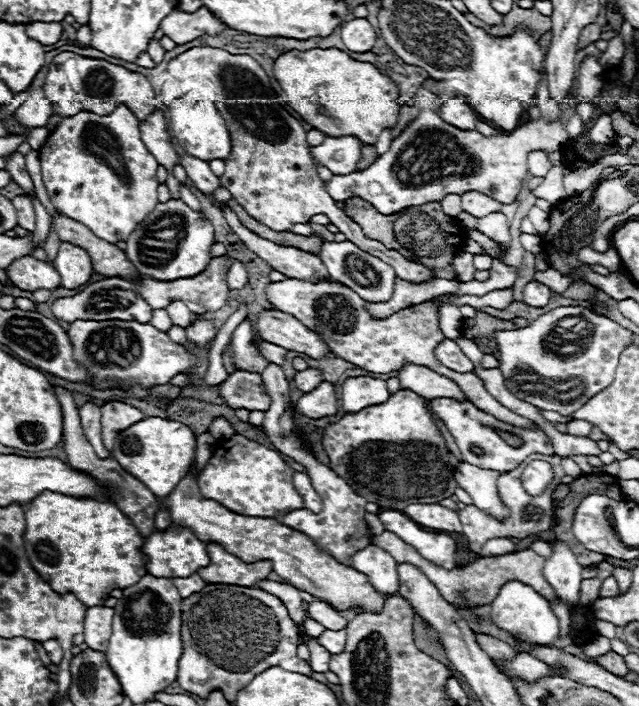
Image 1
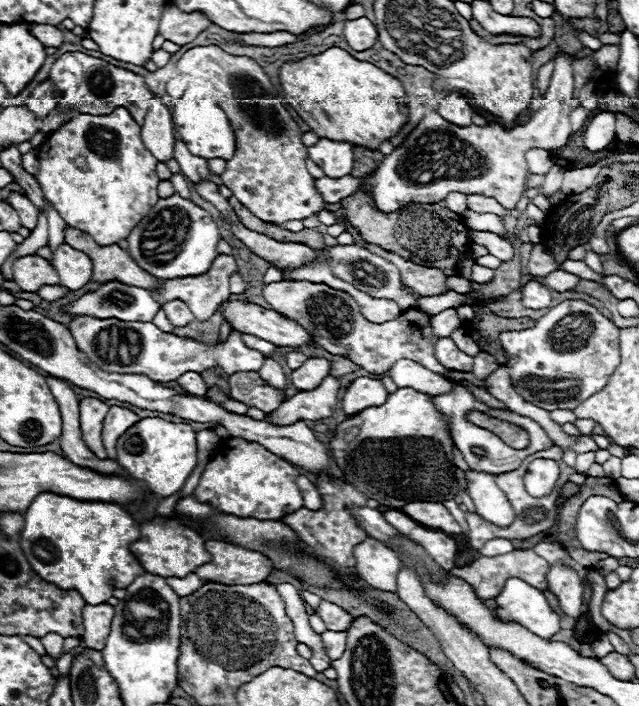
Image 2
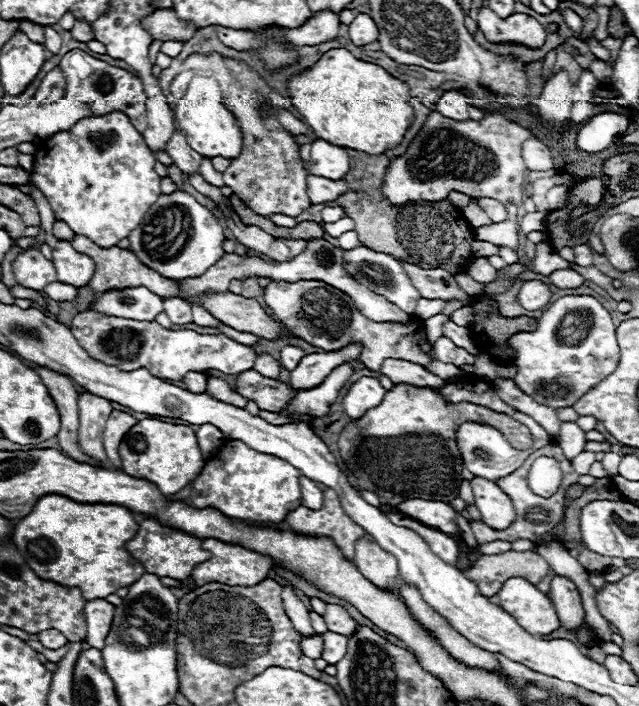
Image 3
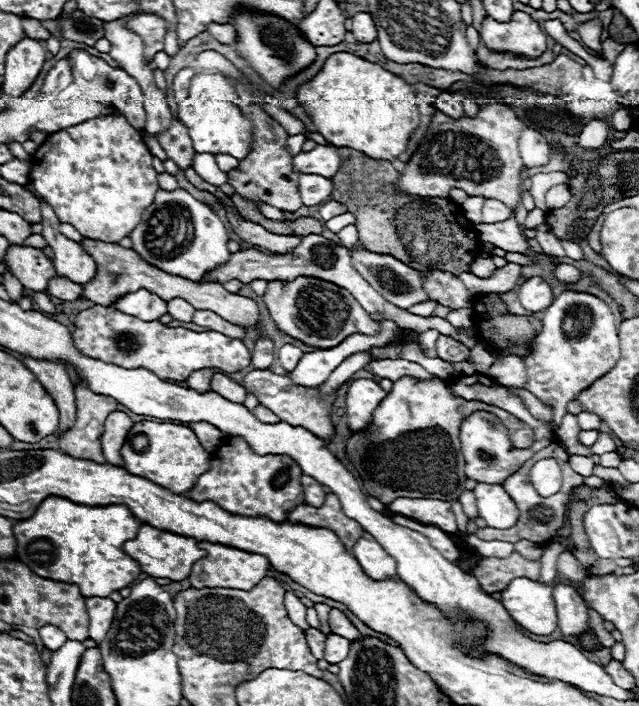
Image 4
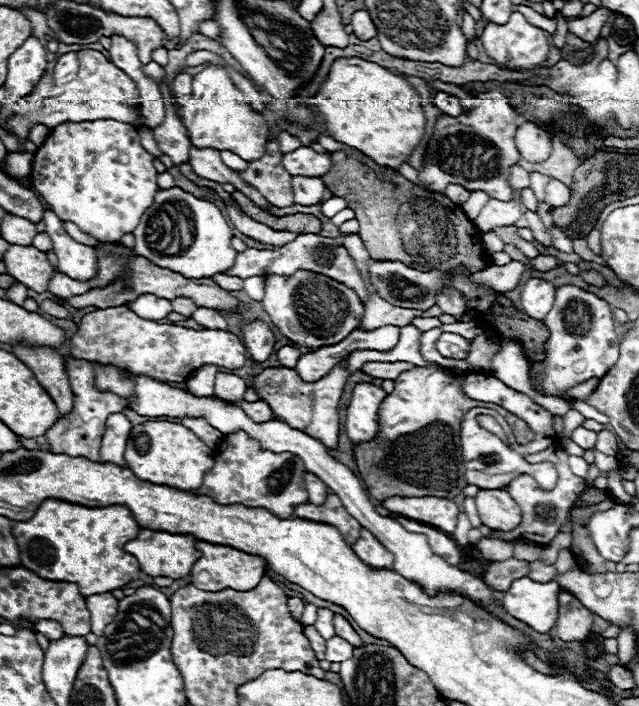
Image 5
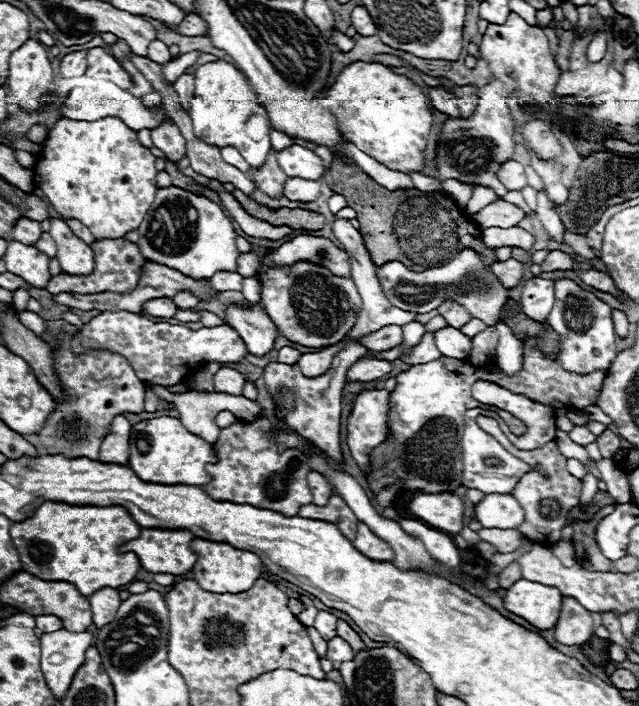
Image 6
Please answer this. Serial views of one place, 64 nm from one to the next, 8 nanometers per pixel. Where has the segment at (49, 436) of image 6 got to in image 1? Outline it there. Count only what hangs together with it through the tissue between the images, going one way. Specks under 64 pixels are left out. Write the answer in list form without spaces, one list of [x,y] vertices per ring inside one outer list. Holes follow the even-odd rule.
[[[84,404],[80,408],[80,420],[82,420],[82,430],[86,440],[92,444],[94,452],[98,454],[98,458],[108,458],[110,452],[104,448],[102,444],[102,436],[100,436],[100,406],[96,404]]]

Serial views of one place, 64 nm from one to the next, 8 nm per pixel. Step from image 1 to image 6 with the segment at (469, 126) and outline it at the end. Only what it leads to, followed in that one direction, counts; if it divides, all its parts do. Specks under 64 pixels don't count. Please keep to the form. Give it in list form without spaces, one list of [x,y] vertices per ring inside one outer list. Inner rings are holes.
[[[430,88],[428,100],[430,100],[430,104],[432,104],[436,110],[444,112],[446,116],[450,116],[450,118],[458,118],[458,116],[460,116],[460,110],[458,110],[452,94],[448,94],[448,92],[444,92],[444,90]]]

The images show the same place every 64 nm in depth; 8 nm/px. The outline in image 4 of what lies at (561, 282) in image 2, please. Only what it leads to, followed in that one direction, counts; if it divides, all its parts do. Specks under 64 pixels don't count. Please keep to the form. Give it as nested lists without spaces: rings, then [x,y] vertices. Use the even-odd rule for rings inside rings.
[[[558,264],[554,274],[556,274],[556,280],[562,284],[576,284],[578,282],[578,270],[570,264]]]

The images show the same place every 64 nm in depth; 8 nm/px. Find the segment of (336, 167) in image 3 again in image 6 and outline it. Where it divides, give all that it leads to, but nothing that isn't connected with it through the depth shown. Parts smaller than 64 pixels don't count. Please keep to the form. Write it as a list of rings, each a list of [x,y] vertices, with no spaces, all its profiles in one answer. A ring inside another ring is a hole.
[[[290,146],[286,150],[276,152],[280,168],[292,178],[292,176],[304,176],[308,180],[318,180],[324,174],[322,160],[304,146]]]

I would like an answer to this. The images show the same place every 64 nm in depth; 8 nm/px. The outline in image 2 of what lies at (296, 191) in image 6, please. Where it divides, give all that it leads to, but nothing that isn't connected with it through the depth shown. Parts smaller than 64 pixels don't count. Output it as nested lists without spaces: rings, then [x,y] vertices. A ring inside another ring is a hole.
[[[568,54],[554,56],[554,72],[540,110],[526,126],[506,130],[502,124],[492,122],[486,128],[456,126],[444,120],[436,110],[428,110],[408,138],[384,156],[382,164],[364,180],[354,176],[344,178],[318,178],[316,188],[326,202],[334,204],[352,196],[360,186],[372,196],[380,212],[396,212],[406,204],[434,204],[442,202],[450,192],[482,194],[498,200],[504,208],[516,208],[522,192],[526,190],[526,152],[530,148],[562,148],[572,136],[570,112],[574,106],[574,78],[572,58]]]

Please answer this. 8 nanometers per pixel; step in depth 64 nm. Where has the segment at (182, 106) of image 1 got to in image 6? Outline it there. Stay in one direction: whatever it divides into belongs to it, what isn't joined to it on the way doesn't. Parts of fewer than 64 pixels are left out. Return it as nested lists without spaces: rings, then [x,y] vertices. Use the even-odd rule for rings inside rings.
[[[224,60],[208,62],[200,66],[194,74],[194,100],[188,110],[188,116],[194,126],[194,136],[210,146],[234,146],[250,168],[258,168],[270,148],[271,124],[268,114],[252,96],[248,80],[240,70]]]

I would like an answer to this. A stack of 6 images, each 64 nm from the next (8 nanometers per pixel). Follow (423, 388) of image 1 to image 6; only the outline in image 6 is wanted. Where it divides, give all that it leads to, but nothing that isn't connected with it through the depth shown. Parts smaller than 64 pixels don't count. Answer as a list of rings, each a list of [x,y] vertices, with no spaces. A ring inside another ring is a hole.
[[[358,360],[356,364],[352,364],[352,368],[348,370],[348,380],[376,380],[382,378],[384,374],[390,374],[394,370],[394,366],[386,360]]]

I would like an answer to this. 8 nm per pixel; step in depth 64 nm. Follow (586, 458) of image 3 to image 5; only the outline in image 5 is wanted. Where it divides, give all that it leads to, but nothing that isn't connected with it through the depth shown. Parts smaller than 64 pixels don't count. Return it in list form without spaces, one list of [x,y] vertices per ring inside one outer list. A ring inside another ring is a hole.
[[[570,456],[570,458],[568,458],[568,466],[570,466],[570,470],[572,470],[576,476],[582,476],[582,478],[588,476],[590,464],[588,464],[584,458],[580,458],[580,456]]]

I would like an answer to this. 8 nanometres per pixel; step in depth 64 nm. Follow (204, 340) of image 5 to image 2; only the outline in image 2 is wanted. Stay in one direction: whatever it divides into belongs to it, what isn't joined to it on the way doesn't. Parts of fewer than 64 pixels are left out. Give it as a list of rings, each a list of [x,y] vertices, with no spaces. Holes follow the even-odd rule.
[[[76,316],[68,330],[74,336],[78,350],[84,352],[86,358],[100,370],[118,374],[144,374],[160,384],[176,380],[184,372],[204,372],[214,364],[222,366],[226,374],[258,372],[266,360],[258,350],[248,348],[242,342],[242,332],[238,330],[234,330],[220,346],[204,346],[202,342],[162,332],[152,322],[124,322],[116,318],[96,320],[92,316]]]

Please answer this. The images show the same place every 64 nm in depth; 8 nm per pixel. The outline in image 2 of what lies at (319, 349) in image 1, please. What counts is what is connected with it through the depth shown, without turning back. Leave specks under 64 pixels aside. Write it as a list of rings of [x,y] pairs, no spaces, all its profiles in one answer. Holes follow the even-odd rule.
[[[232,302],[226,310],[226,318],[232,322],[236,330],[254,334],[276,346],[290,346],[290,348],[314,346],[310,334],[300,324],[274,310],[266,310],[258,304]]]

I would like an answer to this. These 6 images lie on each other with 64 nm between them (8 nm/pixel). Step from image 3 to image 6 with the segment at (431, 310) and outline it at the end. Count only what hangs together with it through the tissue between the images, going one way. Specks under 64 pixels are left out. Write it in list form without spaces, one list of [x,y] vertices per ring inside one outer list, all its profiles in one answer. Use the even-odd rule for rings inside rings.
[[[336,220],[334,222],[334,236],[338,238],[338,242],[342,244],[342,248],[348,252],[348,258],[352,260],[352,278],[358,286],[358,292],[362,296],[362,310],[358,314],[358,322],[354,324],[352,332],[348,332],[346,338],[350,336],[364,336],[368,332],[376,332],[388,324],[396,324],[396,326],[404,326],[404,324],[410,324],[416,320],[416,312],[406,312],[406,310],[400,310],[396,306],[392,306],[386,296],[382,294],[382,288],[380,288],[380,282],[376,278],[376,266],[374,262],[370,260],[370,254],[364,246],[364,240],[362,240],[362,234],[350,226],[350,220]]]

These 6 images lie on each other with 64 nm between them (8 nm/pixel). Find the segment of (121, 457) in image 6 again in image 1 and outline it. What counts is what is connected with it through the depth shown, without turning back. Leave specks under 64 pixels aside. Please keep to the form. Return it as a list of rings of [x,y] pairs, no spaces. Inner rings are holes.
[[[106,402],[100,406],[100,412],[102,412],[102,420],[100,420],[102,442],[110,452],[112,452],[114,438],[118,436],[118,432],[128,428],[128,424],[134,424],[136,420],[146,418],[146,414],[142,410],[138,410],[130,404],[124,404],[124,402]]]

